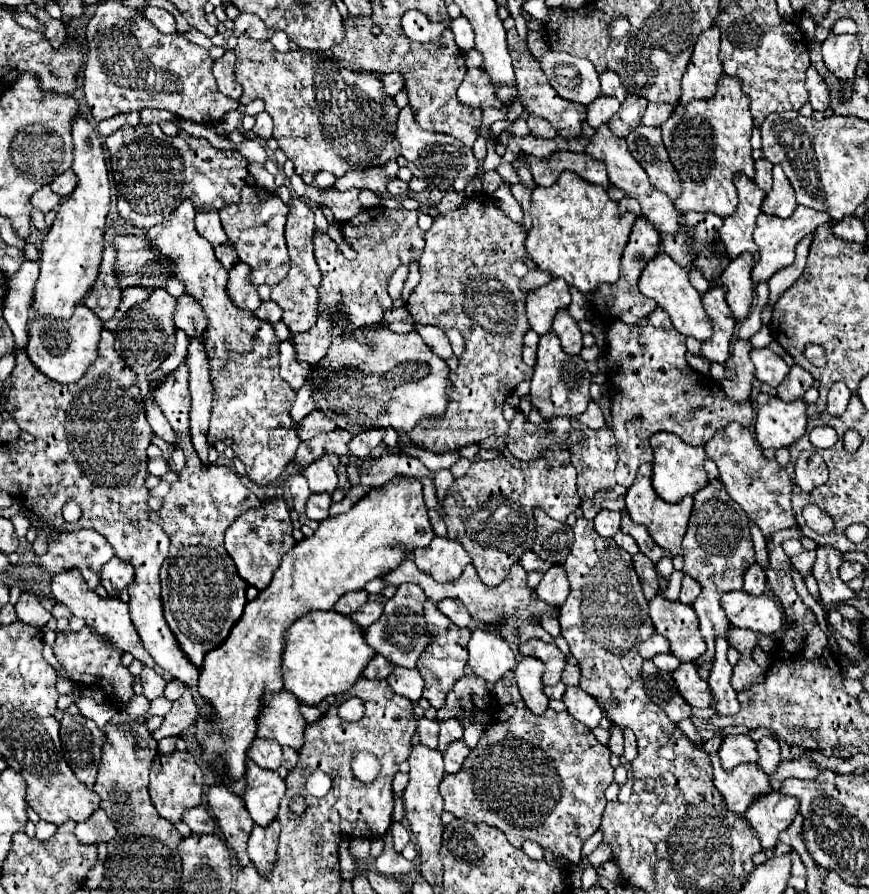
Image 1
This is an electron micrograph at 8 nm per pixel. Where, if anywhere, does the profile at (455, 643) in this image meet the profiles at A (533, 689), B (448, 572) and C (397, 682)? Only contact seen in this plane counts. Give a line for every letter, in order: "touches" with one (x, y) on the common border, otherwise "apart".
A: apart
B: apart
C: touches (422, 679)

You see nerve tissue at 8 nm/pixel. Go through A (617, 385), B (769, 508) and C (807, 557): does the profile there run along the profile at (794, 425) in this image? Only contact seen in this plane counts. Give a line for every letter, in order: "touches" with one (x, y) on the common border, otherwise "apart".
A: touches (754, 413)
B: touches (757, 442)
C: apart

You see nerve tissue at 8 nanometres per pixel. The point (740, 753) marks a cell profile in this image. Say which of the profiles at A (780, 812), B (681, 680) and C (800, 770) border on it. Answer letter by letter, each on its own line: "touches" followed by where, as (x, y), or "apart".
A: apart
B: apart
C: apart

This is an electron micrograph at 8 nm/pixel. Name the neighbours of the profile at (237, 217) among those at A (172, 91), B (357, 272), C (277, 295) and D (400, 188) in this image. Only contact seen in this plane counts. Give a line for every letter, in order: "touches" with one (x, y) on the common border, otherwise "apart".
A: apart
B: apart
C: touches (285, 246)
D: apart

